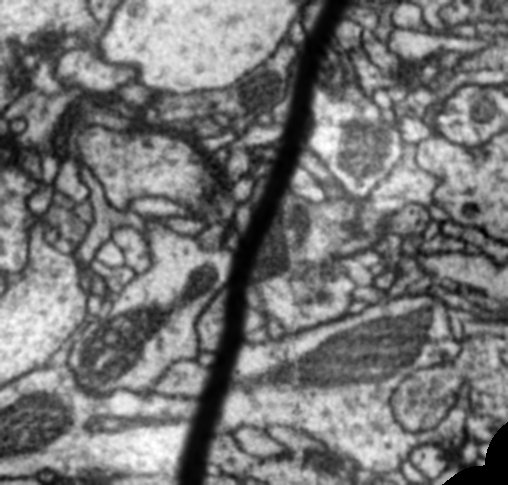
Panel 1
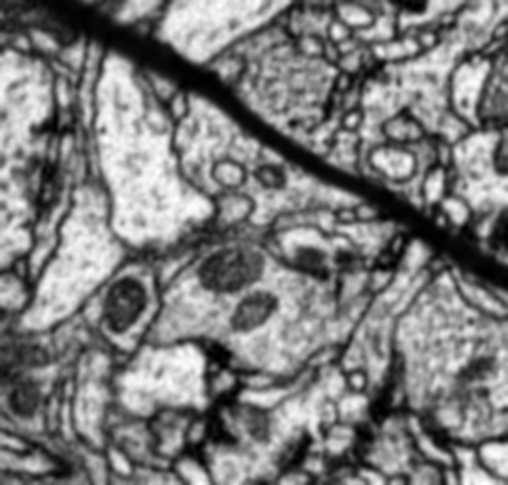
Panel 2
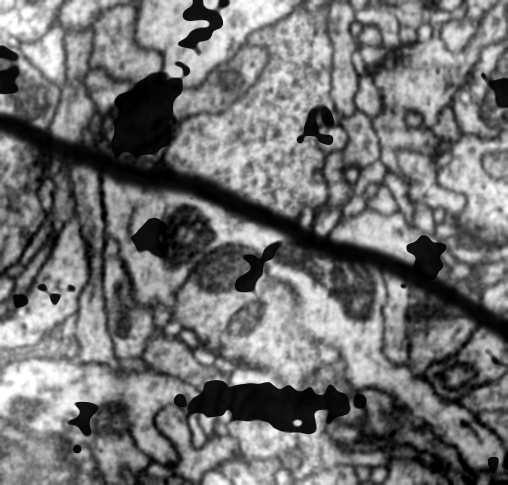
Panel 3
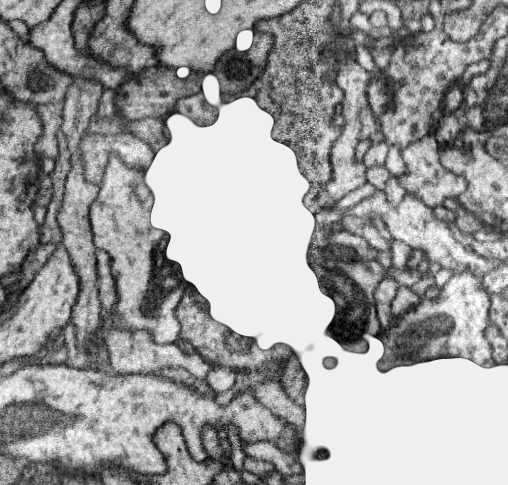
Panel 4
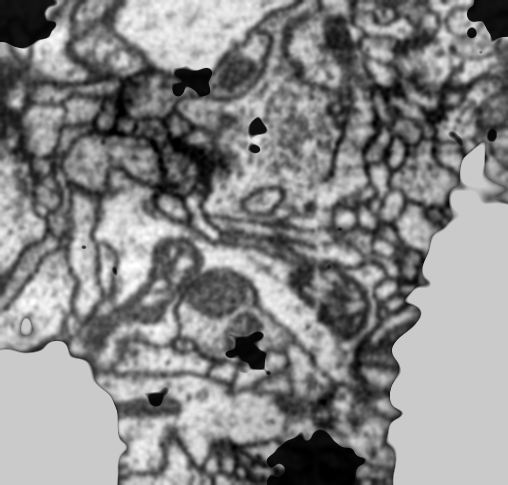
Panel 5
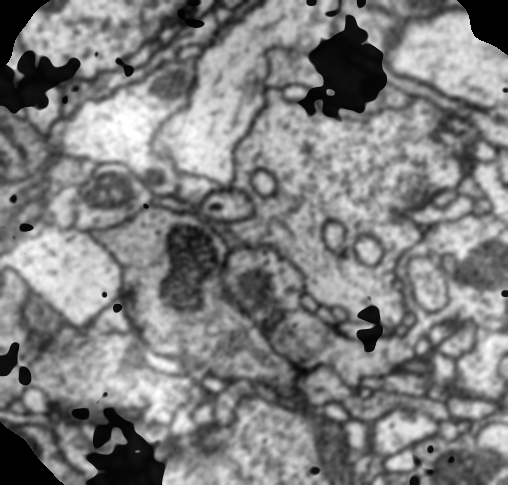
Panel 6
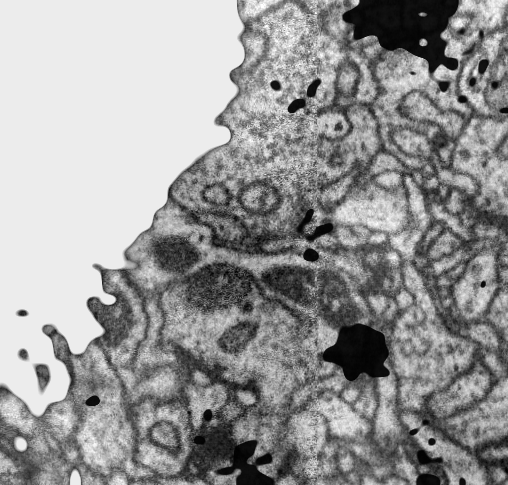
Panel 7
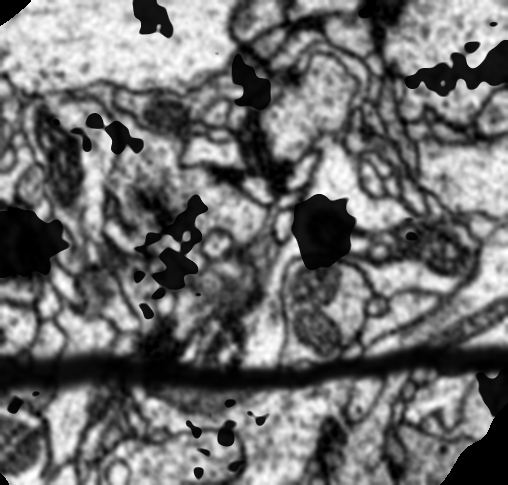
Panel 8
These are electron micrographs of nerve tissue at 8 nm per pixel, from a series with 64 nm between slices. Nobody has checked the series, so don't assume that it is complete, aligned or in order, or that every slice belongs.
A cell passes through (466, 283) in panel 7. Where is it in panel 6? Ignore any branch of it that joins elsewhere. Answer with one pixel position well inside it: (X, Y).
(401, 429)

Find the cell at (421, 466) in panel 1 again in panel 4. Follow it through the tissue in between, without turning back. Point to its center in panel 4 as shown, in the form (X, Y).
(131, 218)

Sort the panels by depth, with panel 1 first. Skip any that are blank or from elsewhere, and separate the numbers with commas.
1, 8, 5, 4, 3, 7, 2, 6

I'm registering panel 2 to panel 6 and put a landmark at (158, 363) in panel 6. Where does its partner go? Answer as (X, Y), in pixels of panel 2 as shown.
(288, 378)

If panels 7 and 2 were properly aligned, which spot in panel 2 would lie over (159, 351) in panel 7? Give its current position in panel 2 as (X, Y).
(167, 336)

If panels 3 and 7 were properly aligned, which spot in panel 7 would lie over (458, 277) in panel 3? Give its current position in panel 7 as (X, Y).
(467, 255)

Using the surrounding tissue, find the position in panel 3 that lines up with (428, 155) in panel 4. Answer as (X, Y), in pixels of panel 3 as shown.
(422, 171)

